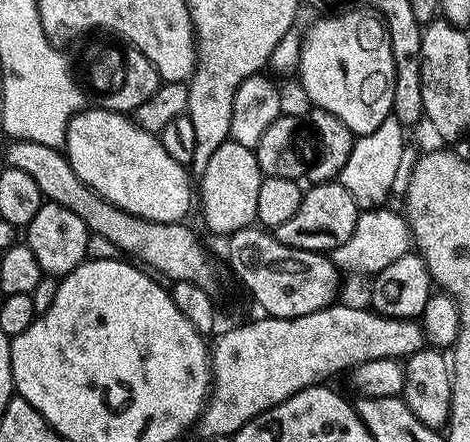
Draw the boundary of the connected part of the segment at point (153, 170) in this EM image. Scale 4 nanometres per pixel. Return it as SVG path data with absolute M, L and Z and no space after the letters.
M100 107L84 109L74 112L69 120L63 146L63 152L78 179L89 185L98 196L104 197L131 216L149 221L184 222L185 212L189 209L189 181L191 182L186 166L175 163L175 159L171 159L171 155L167 155L167 151L161 146L160 140L154 134L139 128L132 116L112 113L109 109Z

